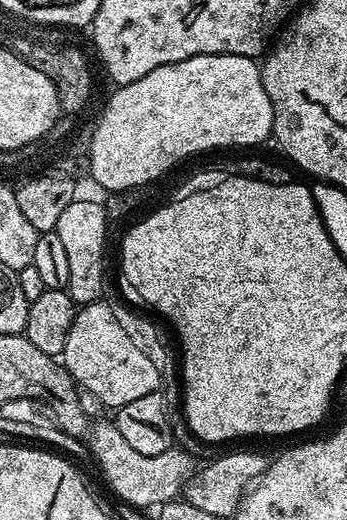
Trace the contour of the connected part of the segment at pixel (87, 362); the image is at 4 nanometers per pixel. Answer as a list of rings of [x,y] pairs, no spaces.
[[[107,301],[84,303],[76,310],[69,337],[65,340],[61,363],[76,384],[82,390],[94,393],[107,409],[129,405],[129,401],[136,397],[145,397],[145,393],[160,390],[157,369],[121,329],[114,306],[107,304]]]

